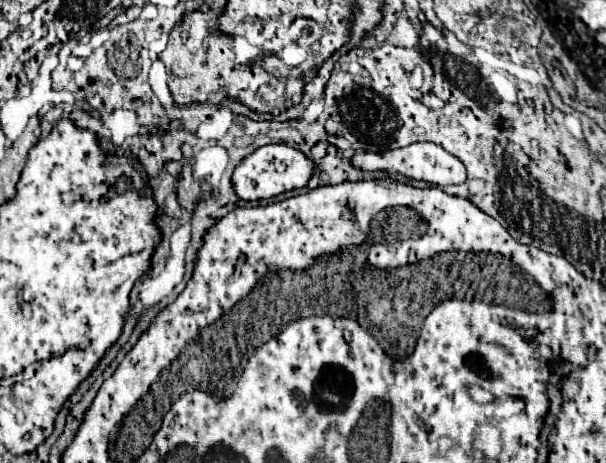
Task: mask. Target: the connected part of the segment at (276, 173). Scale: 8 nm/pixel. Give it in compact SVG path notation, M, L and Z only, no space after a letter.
M270 144L254 150L236 166L232 174L232 186L240 200L258 202L306 186L306 182L312 176L312 170L314 170L312 160L308 160L300 150L294 150L286 144Z

